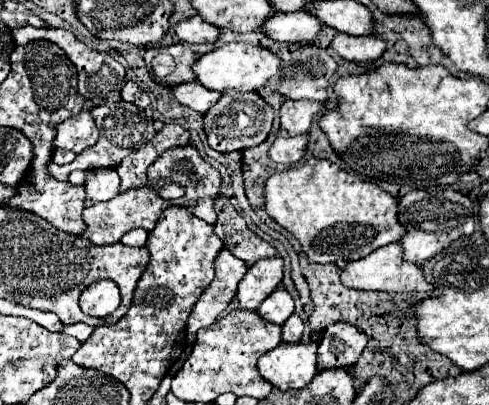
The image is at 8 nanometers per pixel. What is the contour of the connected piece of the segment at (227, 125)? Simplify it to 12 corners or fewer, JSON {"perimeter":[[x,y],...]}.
{"perimeter":[[227,91],[205,113],[209,147],[263,143],[273,109],[259,93]]}

